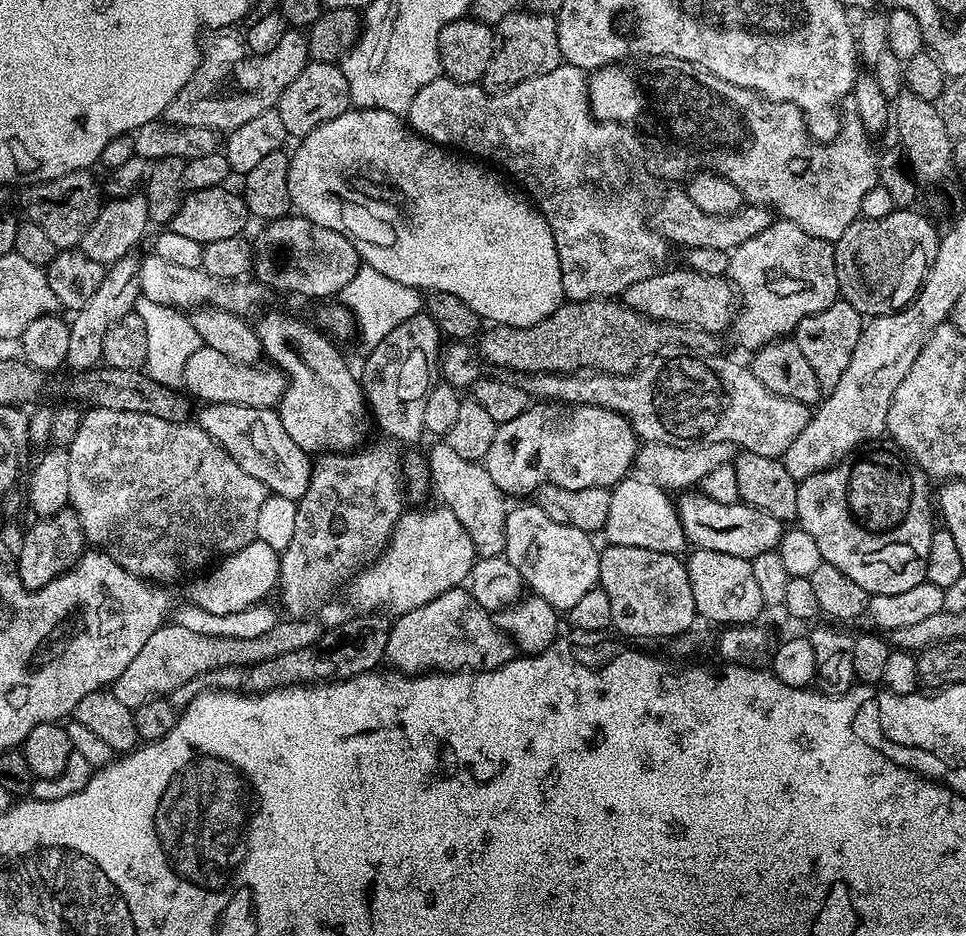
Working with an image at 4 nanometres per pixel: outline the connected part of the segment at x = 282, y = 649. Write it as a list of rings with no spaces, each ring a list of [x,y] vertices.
[[[284,618],[277,622],[266,634],[258,638],[226,638],[225,636],[206,636],[194,634],[194,630],[186,630],[186,626],[178,626],[174,622],[165,622],[138,650],[131,660],[130,666],[118,674],[118,678],[110,685],[110,690],[122,706],[134,709],[142,706],[147,700],[164,698],[176,687],[190,682],[200,673],[214,671],[228,665],[251,666],[278,658],[278,654],[290,654],[290,650],[300,650],[302,646],[310,646],[320,637],[322,625],[316,618],[294,620]]]

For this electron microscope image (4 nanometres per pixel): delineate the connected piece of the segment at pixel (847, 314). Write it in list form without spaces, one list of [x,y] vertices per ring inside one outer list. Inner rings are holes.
[[[838,298],[830,306],[826,306],[826,310],[818,310],[818,314],[810,314],[802,318],[802,322],[798,322],[794,339],[798,350],[802,350],[806,362],[810,362],[810,367],[814,369],[821,393],[832,392],[841,381],[842,374],[846,374],[846,366],[850,366],[850,358],[854,358],[854,346],[858,346],[858,338],[865,323],[865,317],[843,298]]]

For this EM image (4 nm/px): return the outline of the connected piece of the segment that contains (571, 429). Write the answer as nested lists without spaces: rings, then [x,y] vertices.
[[[595,404],[569,407],[565,416],[559,416],[555,410],[557,411],[552,406],[530,406],[525,412],[518,414],[518,418],[497,427],[494,442],[490,442],[490,450],[486,450],[482,463],[490,474],[490,482],[494,482],[494,486],[498,486],[505,497],[528,498],[547,484],[562,486],[566,490],[611,489],[631,473],[628,471],[633,471],[638,437],[626,417],[614,410],[597,408]]]

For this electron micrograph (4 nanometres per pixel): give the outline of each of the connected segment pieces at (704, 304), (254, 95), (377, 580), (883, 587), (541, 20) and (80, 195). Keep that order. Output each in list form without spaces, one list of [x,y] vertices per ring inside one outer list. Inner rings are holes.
[[[687,266],[673,272],[657,270],[652,275],[626,286],[622,302],[630,310],[661,324],[676,324],[680,328],[697,328],[703,332],[728,332],[734,319],[734,289],[724,276],[703,276]]]
[[[216,30],[205,35],[202,40],[200,50],[200,63],[196,65],[194,74],[182,90],[178,90],[178,98],[166,106],[162,120],[168,124],[173,124],[177,128],[212,128],[219,134],[233,132],[238,126],[243,126],[250,122],[257,114],[271,112],[280,101],[282,90],[302,74],[302,70],[310,63],[308,55],[308,38],[303,31],[289,30],[282,34],[282,42],[270,50],[270,54],[253,56],[248,51],[247,43],[242,42],[242,36],[236,30]]]
[[[436,507],[429,512],[406,510],[400,515],[396,528],[392,531],[392,539],[388,541],[383,552],[371,564],[361,568],[347,585],[346,593],[348,592],[356,610],[364,614],[377,610],[383,610],[388,614],[418,610],[418,606],[434,602],[438,594],[446,594],[446,590],[461,587],[467,581],[478,559],[474,542],[470,542],[470,534],[462,530],[462,522],[454,518],[449,508]]]
[[[876,448],[873,452],[866,451],[868,450],[861,451],[859,454],[852,454],[847,459],[840,461],[840,463],[835,463],[831,468],[810,474],[809,477],[799,481],[798,514],[795,523],[802,530],[806,530],[806,534],[810,534],[810,538],[814,538],[814,542],[817,543],[820,551],[821,561],[830,566],[838,566],[838,570],[842,570],[842,574],[846,574],[846,578],[858,582],[858,586],[862,586],[862,590],[866,590],[873,596],[878,594],[902,594],[902,590],[911,590],[912,587],[925,583],[926,558],[930,555],[930,538],[934,531],[934,523],[932,524],[934,492],[928,489],[928,483],[930,483],[928,473],[901,455],[899,451],[891,450],[892,452],[887,452],[884,448]]]
[[[521,10],[514,14],[506,14],[502,22],[494,26],[496,34],[496,52],[492,55],[490,66],[486,66],[483,87],[489,90],[513,88],[526,78],[534,78],[538,74],[546,74],[561,64],[558,48],[558,26],[555,16],[538,14]]]
[[[87,169],[74,171],[63,175],[62,178],[37,181],[21,191],[23,217],[38,224],[58,250],[75,249],[101,210],[104,200],[102,188],[92,174]]]

